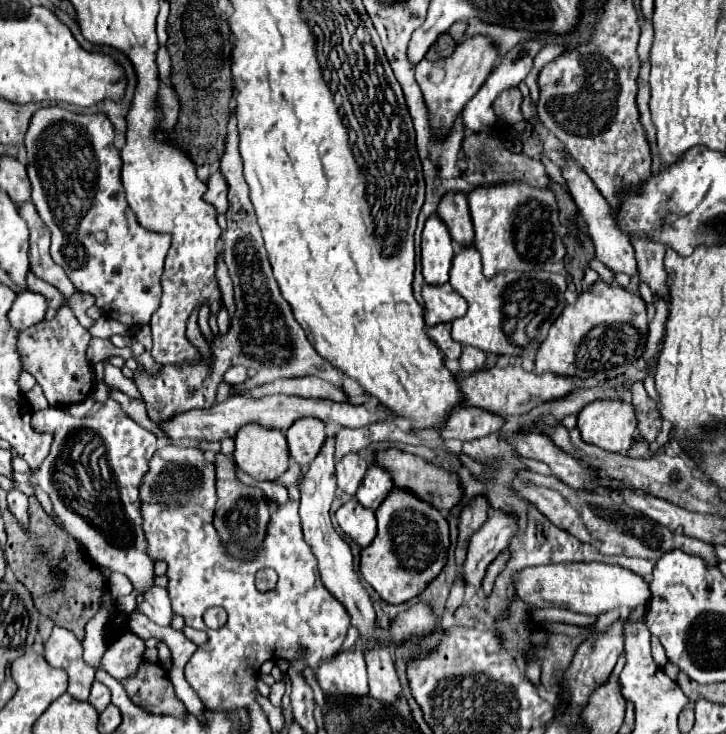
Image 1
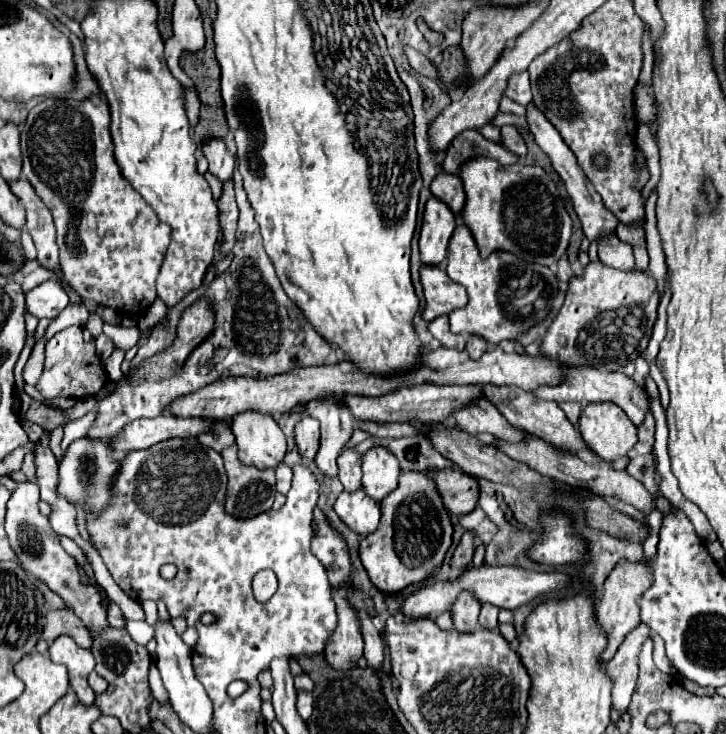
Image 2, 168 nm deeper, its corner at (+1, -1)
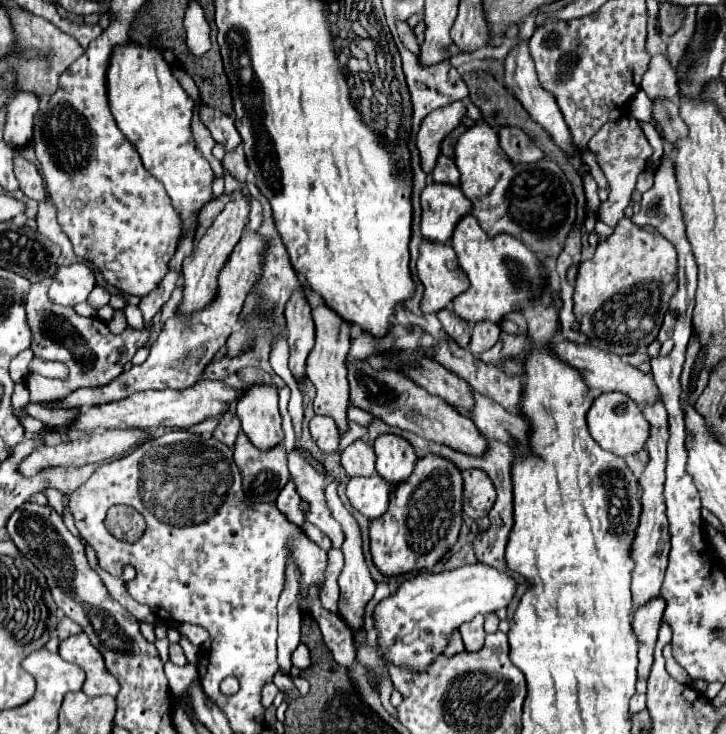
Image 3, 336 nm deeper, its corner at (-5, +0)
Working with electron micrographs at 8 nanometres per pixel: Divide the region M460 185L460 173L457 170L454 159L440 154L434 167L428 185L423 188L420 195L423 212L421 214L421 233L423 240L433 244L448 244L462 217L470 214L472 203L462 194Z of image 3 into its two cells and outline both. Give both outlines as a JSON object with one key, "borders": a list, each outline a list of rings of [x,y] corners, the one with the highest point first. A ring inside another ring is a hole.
{"borders":[[[[440,154],[430,181],[444,183],[449,186],[459,186],[460,173],[457,170],[454,159],[449,159],[446,155]]],[[[428,182],[420,195],[423,212],[423,240],[433,244],[448,244],[462,217],[470,214],[472,203],[458,186]]]]}

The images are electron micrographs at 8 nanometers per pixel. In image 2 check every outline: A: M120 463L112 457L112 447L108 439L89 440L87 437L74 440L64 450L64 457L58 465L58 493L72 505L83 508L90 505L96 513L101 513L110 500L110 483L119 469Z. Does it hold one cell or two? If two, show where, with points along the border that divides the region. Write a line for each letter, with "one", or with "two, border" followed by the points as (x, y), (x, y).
A: one

